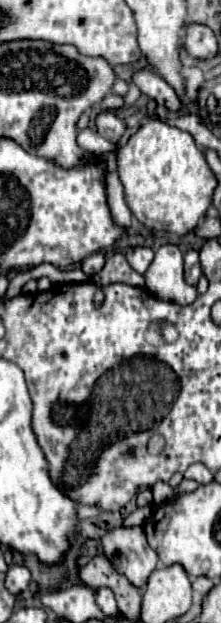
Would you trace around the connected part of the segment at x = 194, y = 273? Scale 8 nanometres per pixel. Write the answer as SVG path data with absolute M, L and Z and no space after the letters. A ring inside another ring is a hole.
M188 250L184 254L184 280L188 284L198 284L202 270L200 270L200 262L198 262L198 252L196 250Z

